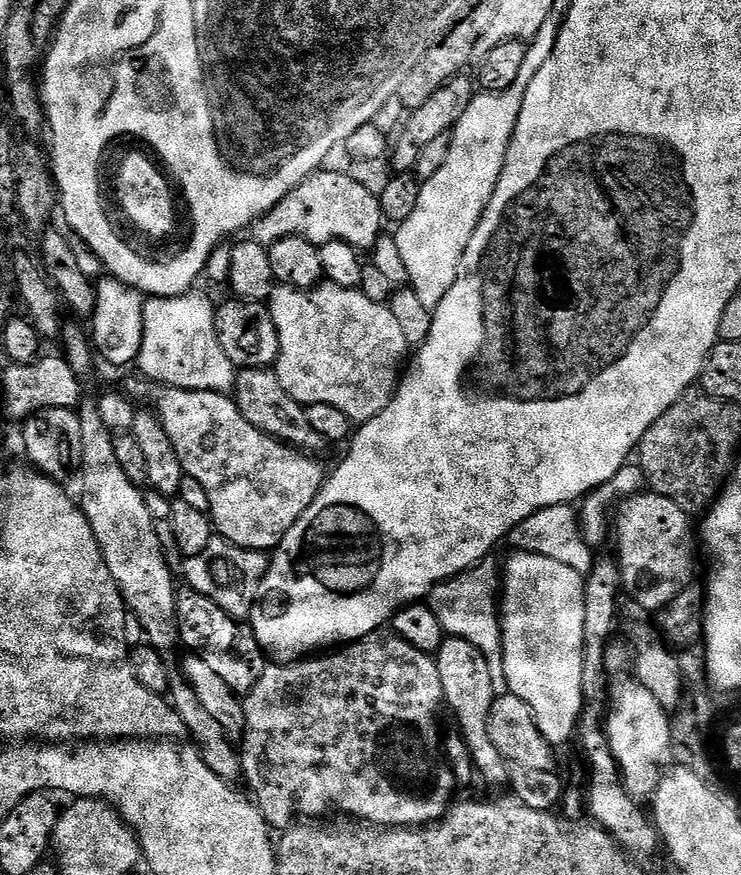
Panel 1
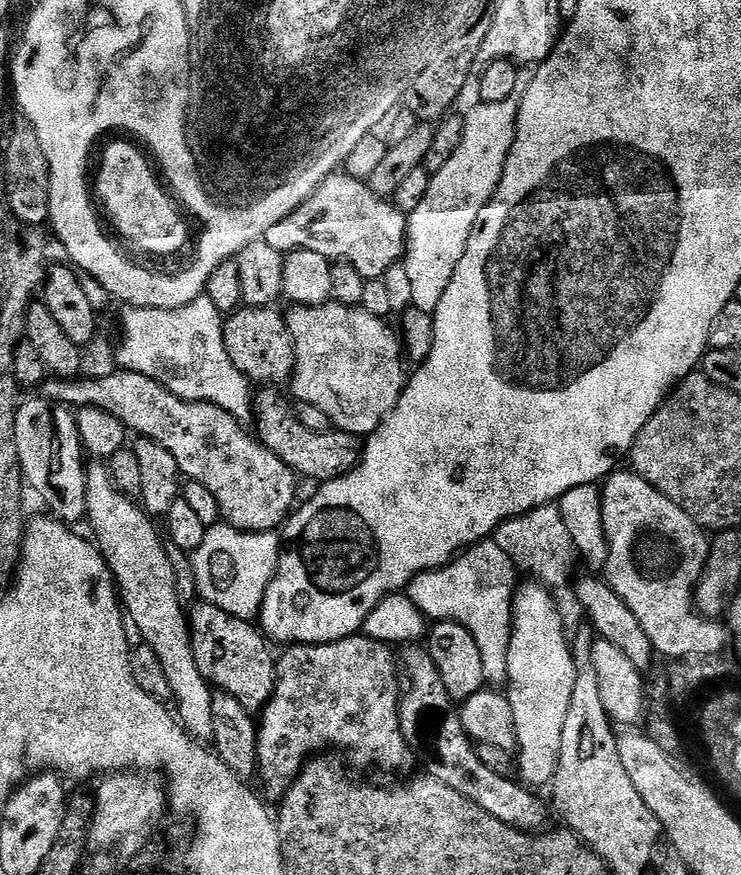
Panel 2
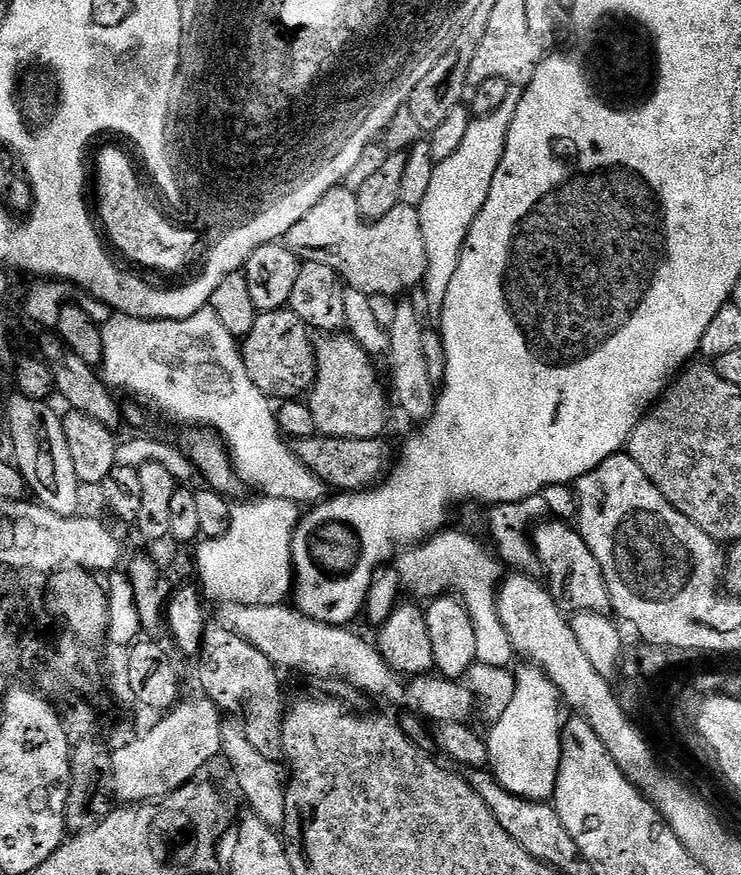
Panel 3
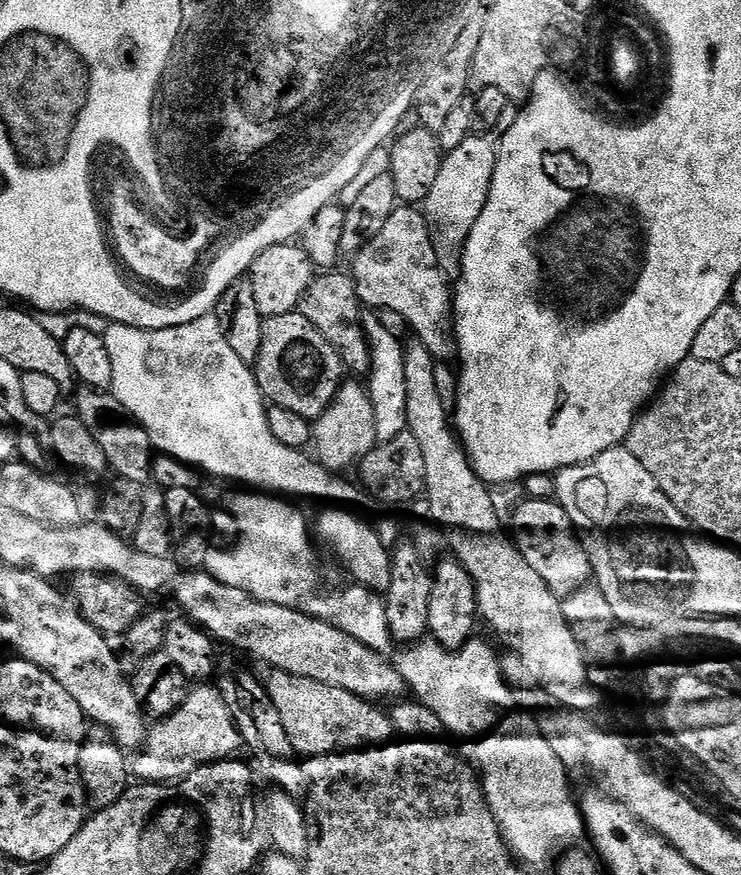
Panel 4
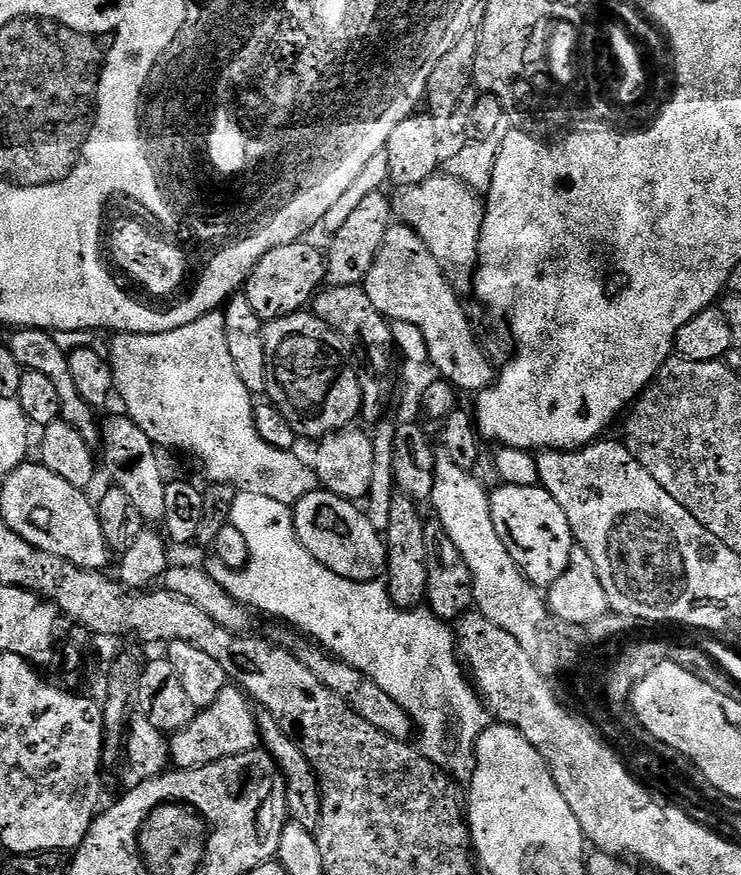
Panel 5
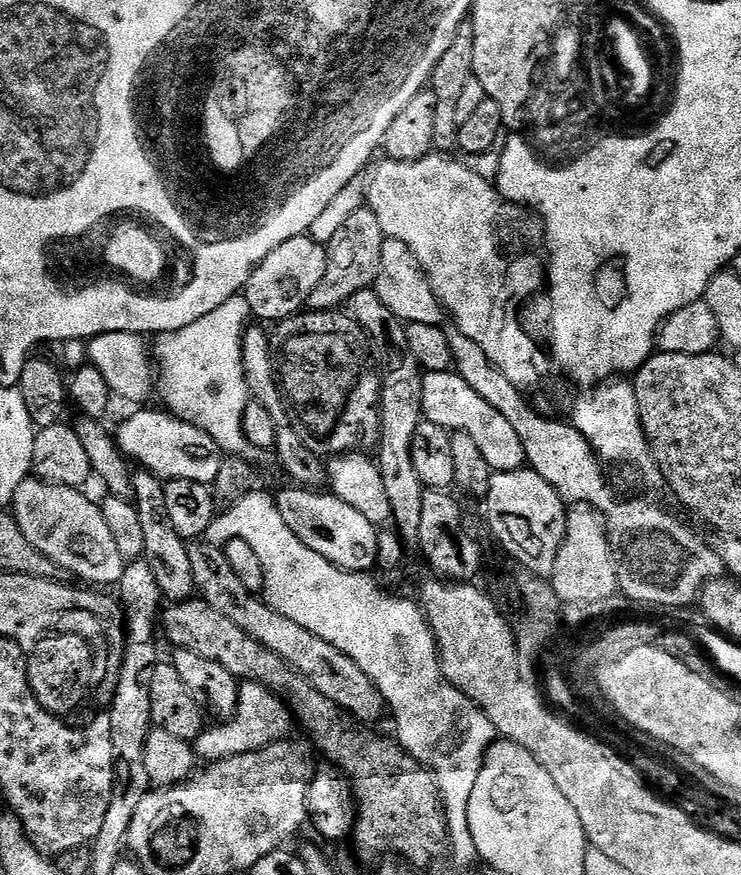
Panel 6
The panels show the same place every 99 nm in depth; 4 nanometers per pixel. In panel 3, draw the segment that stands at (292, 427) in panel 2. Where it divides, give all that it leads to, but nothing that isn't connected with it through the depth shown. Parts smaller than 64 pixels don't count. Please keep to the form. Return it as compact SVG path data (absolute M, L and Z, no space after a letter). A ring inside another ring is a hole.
M315 435L295 441L294 451L311 472L337 493L366 492L388 479L394 467L394 452L384 436L374 438L334 438Z

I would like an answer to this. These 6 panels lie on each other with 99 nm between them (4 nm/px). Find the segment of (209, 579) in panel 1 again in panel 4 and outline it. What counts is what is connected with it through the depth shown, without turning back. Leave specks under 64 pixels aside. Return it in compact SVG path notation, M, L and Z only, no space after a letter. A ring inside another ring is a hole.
M252 490L237 492L240 493L233 498L230 511L240 524L239 537L227 550L212 550L208 553L204 564L206 571L218 578L218 582L234 586L255 600L305 612L307 616L324 620L350 634L350 638L370 646L375 652L387 653L387 648L393 647L394 641L386 622L381 593L372 592L363 586L351 586L341 592L324 588L316 556L312 553L310 524L304 521L303 514L295 508L297 505L272 494L257 494Z

